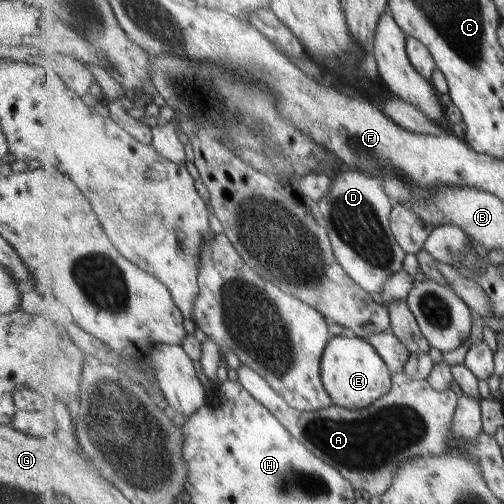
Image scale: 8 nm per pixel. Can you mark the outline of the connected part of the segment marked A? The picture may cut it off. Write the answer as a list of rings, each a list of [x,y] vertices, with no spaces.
[[[240,364],[237,370],[237,376],[239,384],[243,388],[247,389],[247,392],[256,398],[261,404],[264,404],[276,417],[287,430],[297,439],[299,442],[302,442],[308,449],[311,449],[311,452],[314,452],[321,460],[327,462],[336,468],[350,483],[353,485],[355,490],[359,490],[363,496],[378,496],[380,497],[390,486],[392,480],[394,479],[395,471],[398,469],[398,466],[403,464],[406,460],[410,458],[415,458],[421,455],[440,455],[446,451],[447,447],[450,447],[450,442],[454,441],[452,436],[452,428],[454,427],[454,414],[458,410],[459,396],[453,392],[453,390],[446,390],[439,392],[436,388],[433,388],[433,385],[427,381],[416,381],[411,377],[408,377],[405,372],[395,373],[392,375],[392,389],[385,395],[383,398],[376,400],[369,408],[364,409],[346,409],[340,407],[339,405],[331,405],[329,408],[320,410],[320,411],[300,411],[299,409],[293,408],[290,404],[287,404],[286,399],[267,382],[258,372],[255,372],[250,366]]]

